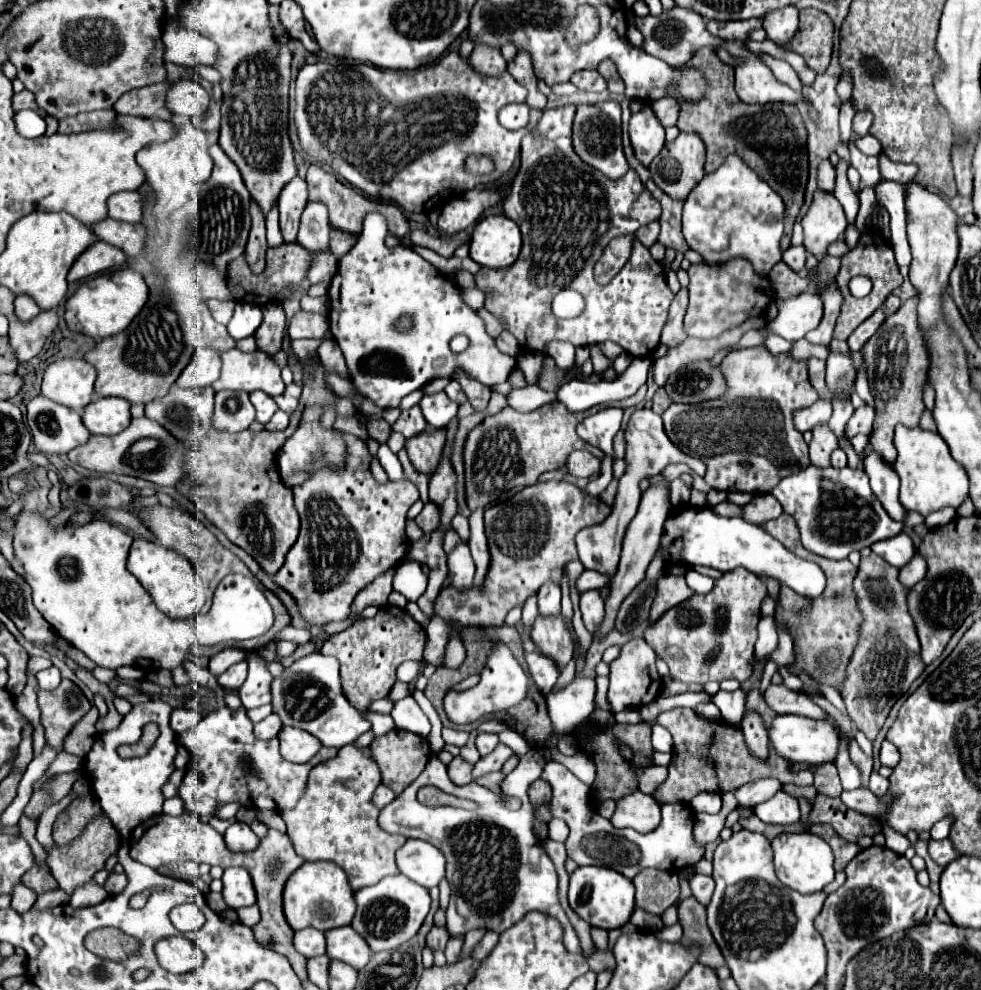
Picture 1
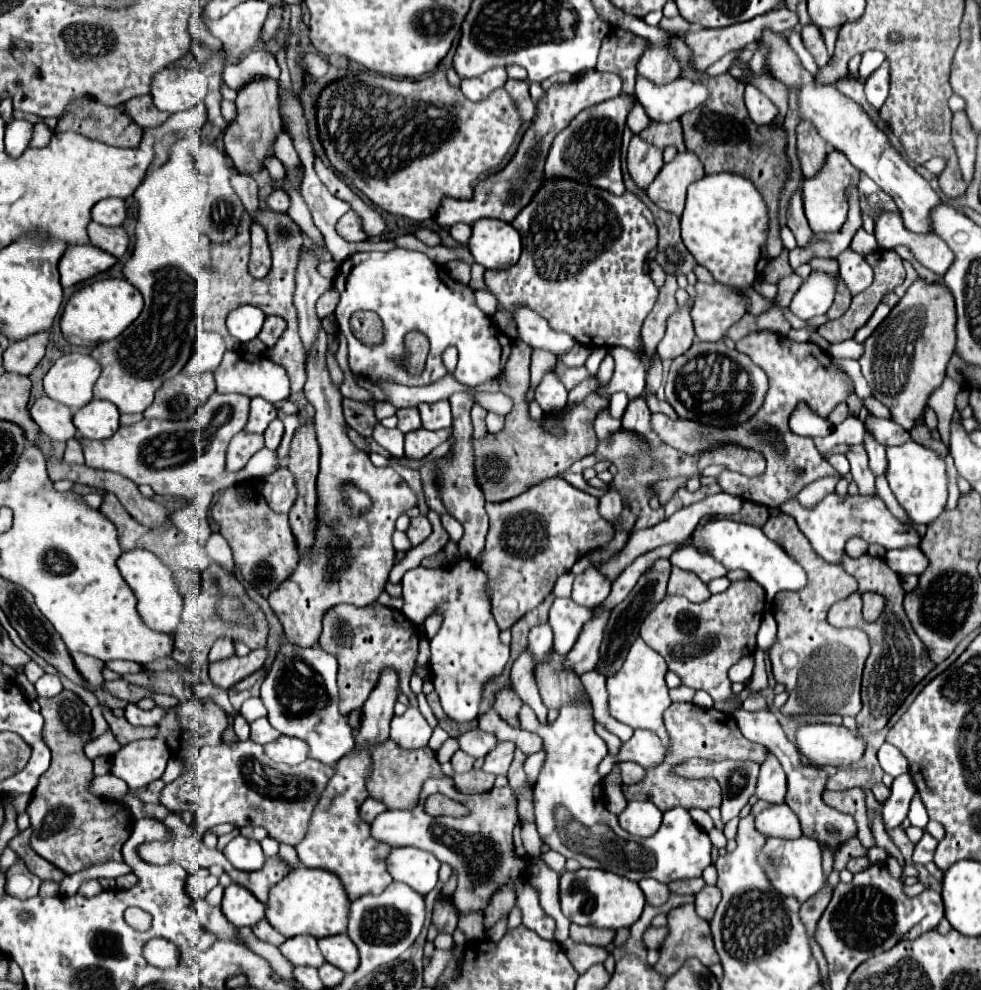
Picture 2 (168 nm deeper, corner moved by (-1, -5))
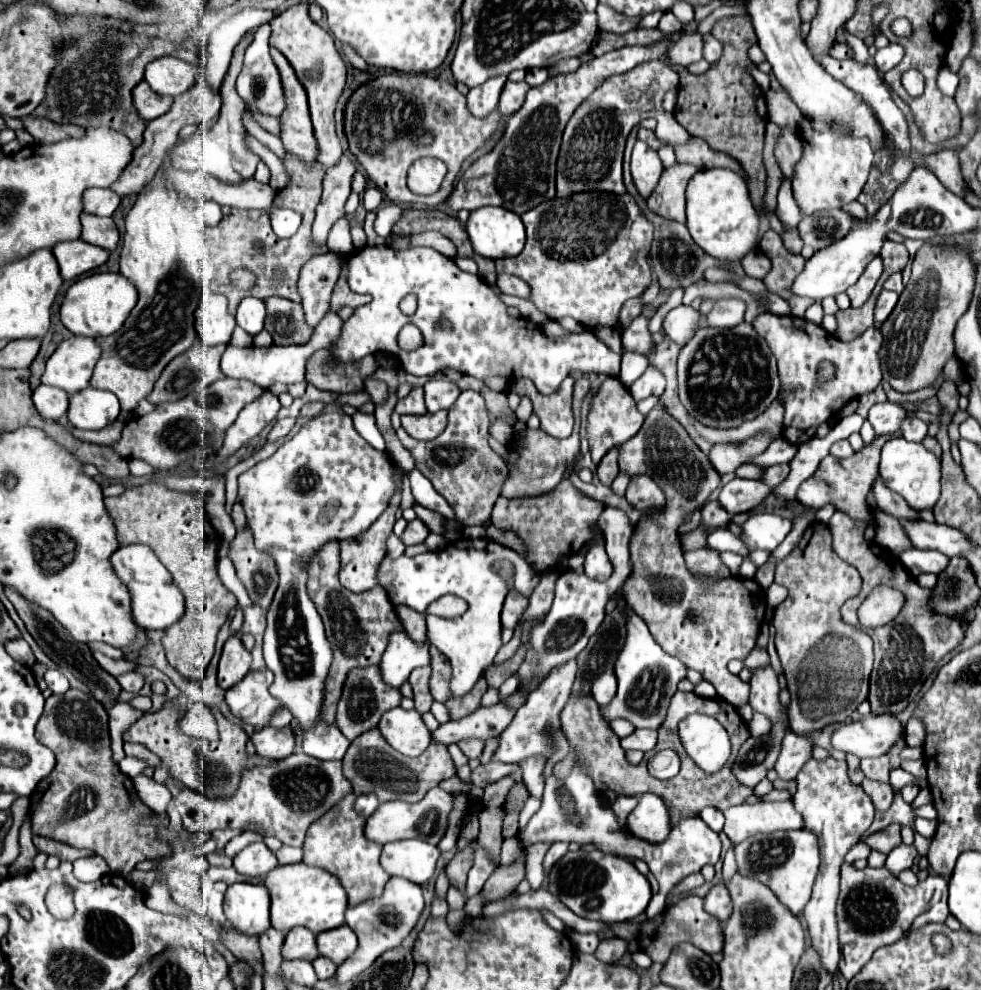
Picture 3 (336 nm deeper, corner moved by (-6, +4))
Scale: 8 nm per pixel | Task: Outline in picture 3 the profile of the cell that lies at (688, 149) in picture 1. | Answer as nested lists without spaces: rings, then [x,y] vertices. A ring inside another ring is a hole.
[[[676,162],[666,168],[660,176],[658,186],[648,198],[650,210],[662,214],[664,218],[686,222],[686,186],[688,180],[698,172],[698,166]]]

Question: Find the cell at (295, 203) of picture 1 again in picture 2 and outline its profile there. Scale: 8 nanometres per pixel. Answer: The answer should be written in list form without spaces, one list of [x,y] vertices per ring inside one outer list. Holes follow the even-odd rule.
[[[273,191],[273,193],[265,199],[265,203],[269,205],[269,209],[271,209],[271,211],[281,213],[281,211],[285,211],[285,209],[287,209],[287,195],[285,195],[283,191]]]

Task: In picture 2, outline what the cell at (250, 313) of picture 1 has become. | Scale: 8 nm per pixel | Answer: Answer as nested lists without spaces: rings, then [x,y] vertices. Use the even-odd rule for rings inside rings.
[[[241,305],[233,309],[233,313],[229,313],[227,329],[235,339],[239,339],[241,343],[247,343],[259,335],[263,327],[263,319],[265,315],[261,309],[251,305]]]

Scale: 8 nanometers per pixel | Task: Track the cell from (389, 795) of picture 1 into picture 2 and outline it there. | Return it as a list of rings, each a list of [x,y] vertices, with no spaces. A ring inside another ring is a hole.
[[[367,797],[365,803],[361,803],[361,819],[365,819],[367,823],[373,823],[373,819],[385,811],[385,805],[377,799],[371,799]]]

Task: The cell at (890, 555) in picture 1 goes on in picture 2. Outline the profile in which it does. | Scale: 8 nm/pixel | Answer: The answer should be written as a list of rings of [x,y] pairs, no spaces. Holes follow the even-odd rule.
[[[905,547],[905,549],[893,549],[887,551],[885,561],[897,575],[921,575],[925,567],[929,565],[929,559],[925,559],[925,553],[919,547]]]

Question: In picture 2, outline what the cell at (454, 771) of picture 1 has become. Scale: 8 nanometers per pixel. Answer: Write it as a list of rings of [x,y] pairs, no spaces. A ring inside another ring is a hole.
[[[457,751],[453,757],[451,757],[451,765],[455,769],[455,773],[465,773],[469,769],[473,769],[473,763],[475,759],[471,755],[465,755],[463,751]]]

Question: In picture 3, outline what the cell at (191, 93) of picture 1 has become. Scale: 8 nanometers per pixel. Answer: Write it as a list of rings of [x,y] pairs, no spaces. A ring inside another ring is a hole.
[[[164,56],[146,66],[146,82],[160,96],[180,96],[188,92],[200,76],[200,66],[174,56]]]

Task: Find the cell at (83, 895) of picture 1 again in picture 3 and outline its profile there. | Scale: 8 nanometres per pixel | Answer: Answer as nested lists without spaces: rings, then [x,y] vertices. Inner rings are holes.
[[[88,856],[74,862],[74,876],[82,882],[94,882],[110,872],[108,864],[100,856]]]

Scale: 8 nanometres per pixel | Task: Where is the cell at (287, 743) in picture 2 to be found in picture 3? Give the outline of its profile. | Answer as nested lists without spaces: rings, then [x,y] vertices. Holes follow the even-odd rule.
[[[290,726],[254,730],[252,740],[256,746],[256,754],[270,760],[282,760],[294,754],[294,748],[296,748],[296,736]]]

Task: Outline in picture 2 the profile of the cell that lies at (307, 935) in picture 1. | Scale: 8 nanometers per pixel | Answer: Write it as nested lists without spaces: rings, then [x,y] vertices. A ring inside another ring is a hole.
[[[297,935],[287,939],[281,945],[281,953],[283,957],[291,963],[291,965],[309,965],[309,967],[321,967],[325,963],[319,947],[317,947],[317,939],[311,935]]]

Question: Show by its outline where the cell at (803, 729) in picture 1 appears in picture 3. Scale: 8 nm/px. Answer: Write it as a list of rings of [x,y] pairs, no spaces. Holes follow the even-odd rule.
[[[868,716],[862,722],[836,724],[830,740],[836,750],[858,758],[882,756],[900,740],[900,722],[894,716]]]

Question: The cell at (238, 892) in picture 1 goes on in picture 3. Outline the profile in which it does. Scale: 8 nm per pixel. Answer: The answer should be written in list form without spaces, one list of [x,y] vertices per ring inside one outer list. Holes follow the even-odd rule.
[[[248,882],[228,886],[224,914],[242,934],[262,934],[270,926],[270,894],[266,886]]]

